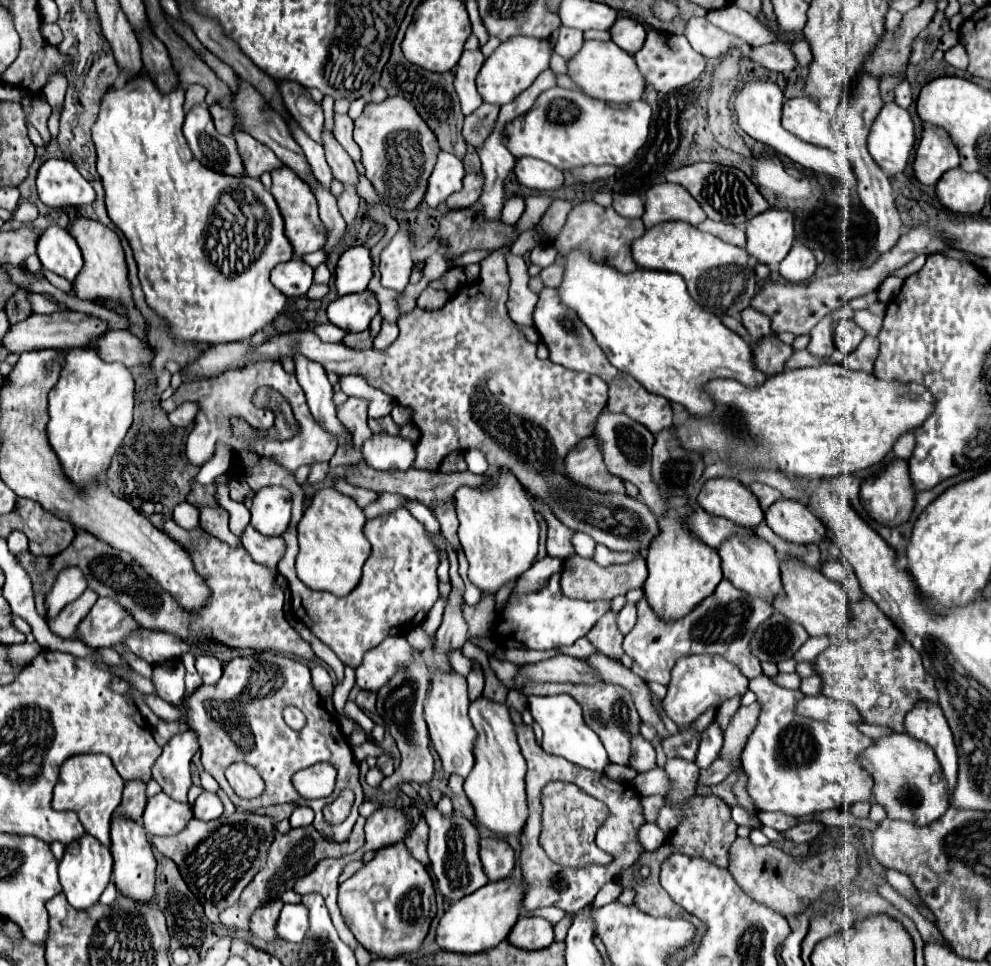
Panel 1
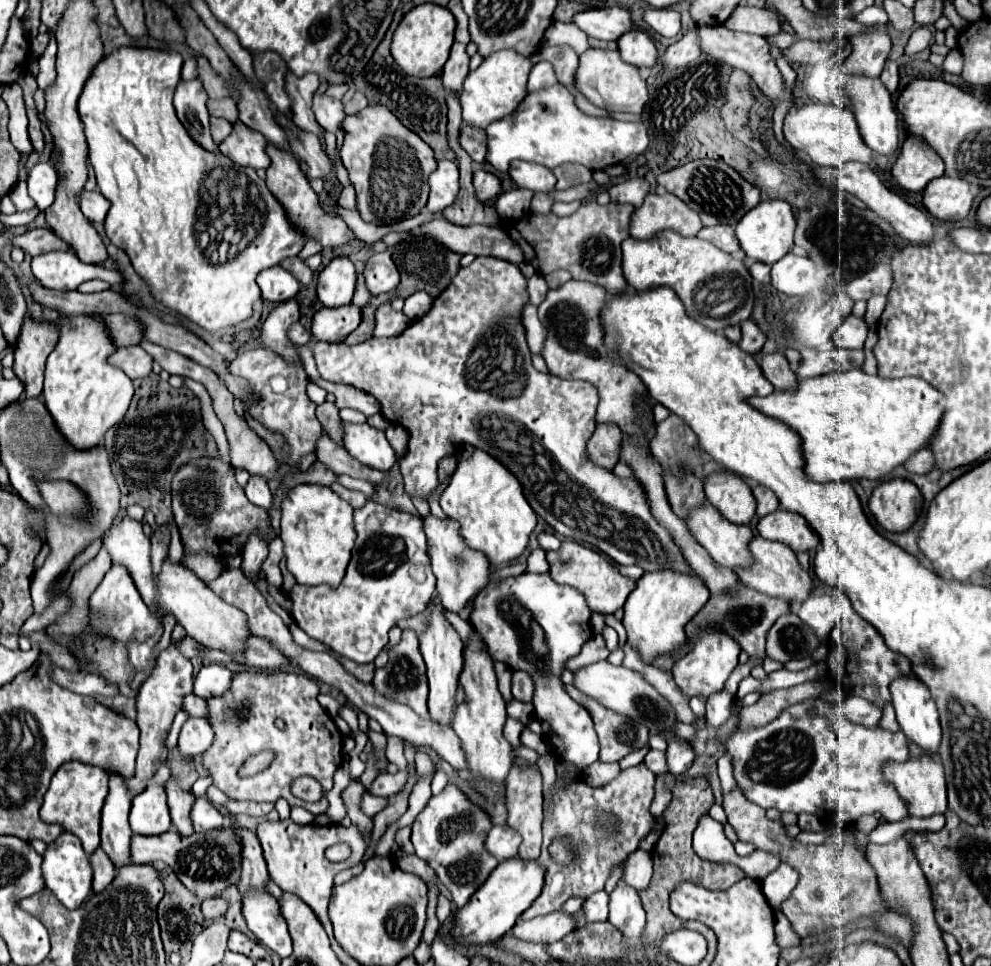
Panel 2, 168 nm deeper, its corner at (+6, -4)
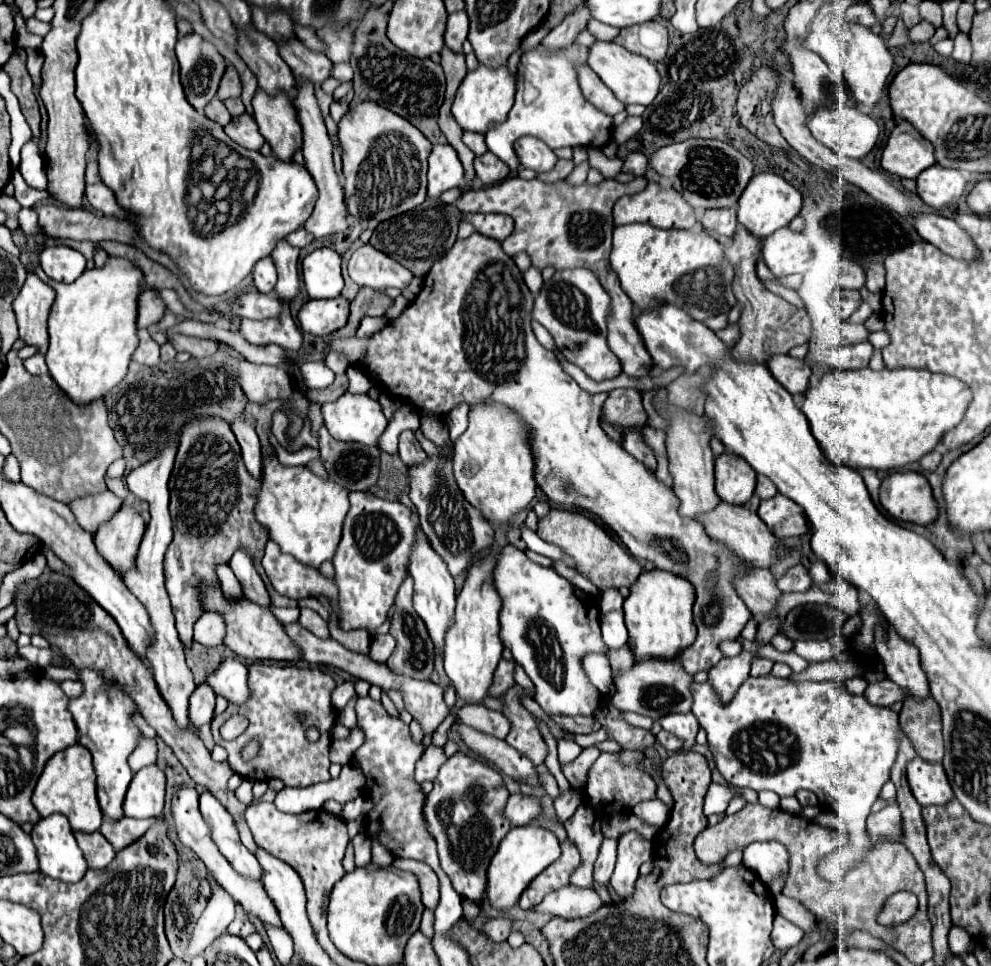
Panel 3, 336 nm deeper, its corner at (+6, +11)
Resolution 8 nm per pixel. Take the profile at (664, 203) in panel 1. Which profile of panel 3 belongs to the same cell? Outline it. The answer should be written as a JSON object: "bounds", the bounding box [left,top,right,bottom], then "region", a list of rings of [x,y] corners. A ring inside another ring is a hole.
{"bounds":[614,182,698,228],"region":[[[648,182],[642,192],[634,196],[624,196],[622,200],[618,200],[618,204],[614,204],[614,224],[622,226],[632,222],[646,222],[656,228],[694,228],[698,220],[694,208],[682,196],[678,196],[674,188],[662,188],[656,182]]]}

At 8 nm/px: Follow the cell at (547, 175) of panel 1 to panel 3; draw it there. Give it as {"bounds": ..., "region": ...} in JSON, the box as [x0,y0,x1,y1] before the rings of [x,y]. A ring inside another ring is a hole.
{"bounds":[514,136,558,172],"region":[[[530,136],[516,140],[514,150],[520,160],[520,166],[530,168],[534,172],[550,172],[558,162],[556,154],[546,144],[542,144],[542,140],[534,140]]]}

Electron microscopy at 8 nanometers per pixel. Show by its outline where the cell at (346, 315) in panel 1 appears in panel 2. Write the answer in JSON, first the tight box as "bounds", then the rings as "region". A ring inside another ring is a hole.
{"bounds":[310,305,360,343],"region":[[[344,305],[338,309],[320,309],[312,319],[310,333],[316,341],[340,343],[360,325],[360,307]]]}

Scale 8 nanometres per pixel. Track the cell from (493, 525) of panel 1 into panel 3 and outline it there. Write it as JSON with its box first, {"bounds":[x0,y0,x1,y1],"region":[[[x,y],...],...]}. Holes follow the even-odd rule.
{"bounds":[454,404,536,524],"region":[[[498,404],[470,408],[468,430],[454,442],[454,478],[462,496],[492,524],[510,524],[536,496],[534,460],[522,444],[522,420]]]}

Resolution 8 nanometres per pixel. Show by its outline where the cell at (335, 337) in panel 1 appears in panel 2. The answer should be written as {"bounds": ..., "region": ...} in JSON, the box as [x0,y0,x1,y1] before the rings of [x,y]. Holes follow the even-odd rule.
{"bounds":[290,323,312,345],"region":[[[294,323],[294,327],[290,327],[290,341],[292,343],[304,345],[304,343],[310,343],[310,339],[312,339],[310,331],[306,331],[300,323]]]}

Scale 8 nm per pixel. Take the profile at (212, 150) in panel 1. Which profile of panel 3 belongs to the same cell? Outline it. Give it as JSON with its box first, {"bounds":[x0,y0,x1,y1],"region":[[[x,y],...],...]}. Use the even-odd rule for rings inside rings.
{"bounds":[176,34,226,112],"region":[[[198,34],[180,38],[176,44],[176,56],[180,62],[180,82],[186,100],[194,110],[204,112],[204,106],[216,96],[226,66],[224,58]]]}

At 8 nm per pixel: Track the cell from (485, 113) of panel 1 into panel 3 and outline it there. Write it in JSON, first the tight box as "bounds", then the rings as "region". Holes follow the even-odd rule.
{"bounds":[462,132,488,156],"region":[[[464,132],[464,138],[462,140],[468,144],[468,148],[472,152],[476,152],[476,156],[482,156],[488,150],[486,148],[486,142],[484,142],[484,136],[478,134],[478,132]]]}

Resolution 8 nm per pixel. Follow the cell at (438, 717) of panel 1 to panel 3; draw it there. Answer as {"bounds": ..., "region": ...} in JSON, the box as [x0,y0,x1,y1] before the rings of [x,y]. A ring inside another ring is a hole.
{"bounds":[408,530,456,656],"region":[[[418,530],[418,540],[416,540],[416,548],[412,552],[408,572],[414,578],[414,608],[428,628],[436,654],[444,656],[444,638],[454,622],[454,608],[456,608],[454,580],[452,580],[450,572],[446,572],[446,564],[442,564],[442,558],[436,552],[432,552],[432,548],[426,540],[426,534],[420,530]]]}

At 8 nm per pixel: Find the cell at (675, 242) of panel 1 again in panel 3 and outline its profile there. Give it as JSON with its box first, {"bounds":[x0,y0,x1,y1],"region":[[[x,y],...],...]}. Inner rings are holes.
{"bounds":[610,224,736,322],"region":[[[650,224],[616,226],[610,262],[622,288],[640,310],[654,306],[656,300],[664,300],[674,302],[702,322],[718,312],[728,312],[736,304],[736,298],[732,304],[728,302],[734,296],[730,288],[734,266],[728,262],[722,244],[706,230],[658,230]]]}

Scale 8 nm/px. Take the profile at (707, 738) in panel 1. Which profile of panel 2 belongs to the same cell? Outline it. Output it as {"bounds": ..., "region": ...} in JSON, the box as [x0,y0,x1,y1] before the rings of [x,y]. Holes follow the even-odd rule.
{"bounds":[706,689,736,727],"region":[[[726,689],[710,695],[706,701],[706,723],[712,727],[720,727],[734,713],[734,707],[736,699]]]}

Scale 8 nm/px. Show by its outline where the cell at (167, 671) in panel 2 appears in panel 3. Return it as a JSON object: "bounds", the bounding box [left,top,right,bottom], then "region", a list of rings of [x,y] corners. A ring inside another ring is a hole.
{"bounds":[164,420,298,650],"region":[[[198,420],[198,424],[184,428],[170,476],[170,516],[174,524],[174,540],[164,560],[166,590],[184,650],[192,644],[192,626],[202,616],[202,608],[198,608],[198,592],[194,592],[194,588],[198,588],[198,580],[218,582],[214,566],[230,562],[230,556],[238,548],[250,548],[250,552],[254,552],[254,566],[266,582],[272,606],[298,606],[298,600],[280,596],[272,588],[260,564],[264,544],[268,540],[266,528],[254,516],[260,488],[262,482],[254,480],[242,464],[240,448],[228,422]]]}

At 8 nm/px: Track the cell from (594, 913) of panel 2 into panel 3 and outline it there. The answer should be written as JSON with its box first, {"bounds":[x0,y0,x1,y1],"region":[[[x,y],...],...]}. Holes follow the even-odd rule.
{"bounds":[594,840,616,886],"region":[[[604,840],[594,864],[594,882],[608,886],[616,862],[616,840]]]}

